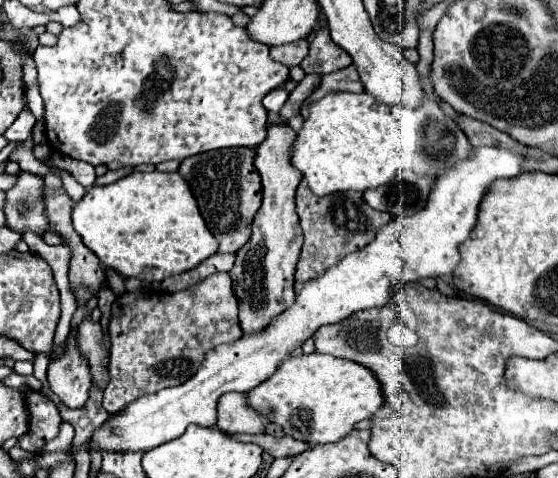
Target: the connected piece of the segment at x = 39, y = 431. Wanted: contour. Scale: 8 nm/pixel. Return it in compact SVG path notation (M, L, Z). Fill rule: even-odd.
M23 387L23 391L27 397L31 419L29 419L29 433L19 437L19 447L37 453L47 441L51 441L59 433L61 415L55 403L49 401L47 397L31 393L29 387Z

